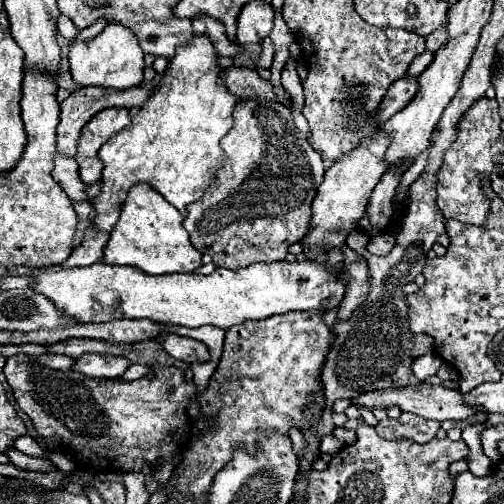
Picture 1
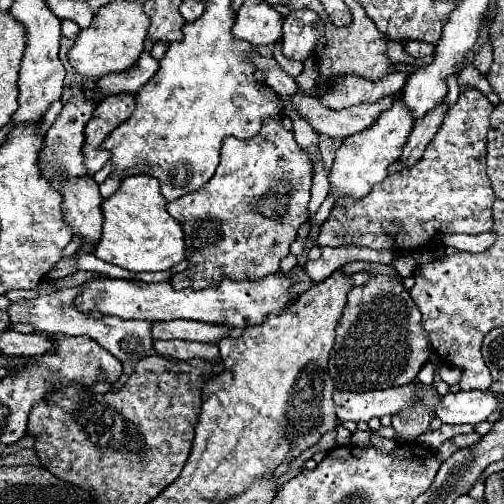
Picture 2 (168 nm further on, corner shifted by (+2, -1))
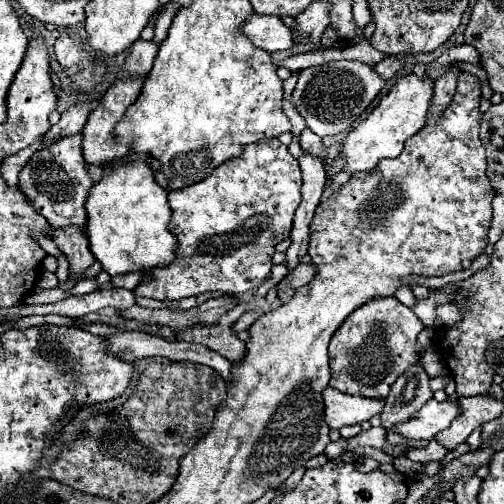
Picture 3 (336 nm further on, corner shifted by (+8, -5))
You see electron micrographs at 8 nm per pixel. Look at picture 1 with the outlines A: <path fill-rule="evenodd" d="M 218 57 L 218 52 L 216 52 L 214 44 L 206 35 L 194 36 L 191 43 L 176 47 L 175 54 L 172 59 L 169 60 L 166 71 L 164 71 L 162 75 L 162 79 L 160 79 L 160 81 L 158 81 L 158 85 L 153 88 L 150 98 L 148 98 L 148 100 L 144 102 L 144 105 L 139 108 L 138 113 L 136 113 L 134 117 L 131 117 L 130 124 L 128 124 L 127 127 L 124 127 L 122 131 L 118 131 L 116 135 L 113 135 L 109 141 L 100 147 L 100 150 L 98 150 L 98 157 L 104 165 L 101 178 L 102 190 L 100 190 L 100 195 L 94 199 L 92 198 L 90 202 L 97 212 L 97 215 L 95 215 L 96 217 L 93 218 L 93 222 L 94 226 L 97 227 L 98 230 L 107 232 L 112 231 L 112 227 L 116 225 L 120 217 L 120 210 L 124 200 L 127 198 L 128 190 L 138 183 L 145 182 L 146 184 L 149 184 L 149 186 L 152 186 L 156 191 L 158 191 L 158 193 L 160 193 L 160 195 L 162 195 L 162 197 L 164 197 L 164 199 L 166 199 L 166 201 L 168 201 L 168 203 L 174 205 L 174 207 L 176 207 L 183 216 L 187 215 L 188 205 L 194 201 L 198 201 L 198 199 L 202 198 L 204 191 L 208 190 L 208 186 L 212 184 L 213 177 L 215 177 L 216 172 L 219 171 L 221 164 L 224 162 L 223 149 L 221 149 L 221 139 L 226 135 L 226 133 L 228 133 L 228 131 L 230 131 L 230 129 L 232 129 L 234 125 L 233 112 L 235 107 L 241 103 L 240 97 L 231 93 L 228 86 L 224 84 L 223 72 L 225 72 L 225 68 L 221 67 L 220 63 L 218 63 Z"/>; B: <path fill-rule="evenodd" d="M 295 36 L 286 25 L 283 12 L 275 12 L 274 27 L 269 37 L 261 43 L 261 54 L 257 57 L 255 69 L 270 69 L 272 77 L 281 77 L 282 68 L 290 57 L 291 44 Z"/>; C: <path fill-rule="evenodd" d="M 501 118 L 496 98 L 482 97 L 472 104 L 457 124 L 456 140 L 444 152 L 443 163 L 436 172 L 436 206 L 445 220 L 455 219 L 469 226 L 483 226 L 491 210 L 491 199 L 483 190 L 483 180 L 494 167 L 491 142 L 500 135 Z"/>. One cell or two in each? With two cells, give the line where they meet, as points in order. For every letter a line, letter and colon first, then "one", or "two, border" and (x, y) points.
A: one
B: two, border (269, 35), (275, 50), (270, 68)
C: one

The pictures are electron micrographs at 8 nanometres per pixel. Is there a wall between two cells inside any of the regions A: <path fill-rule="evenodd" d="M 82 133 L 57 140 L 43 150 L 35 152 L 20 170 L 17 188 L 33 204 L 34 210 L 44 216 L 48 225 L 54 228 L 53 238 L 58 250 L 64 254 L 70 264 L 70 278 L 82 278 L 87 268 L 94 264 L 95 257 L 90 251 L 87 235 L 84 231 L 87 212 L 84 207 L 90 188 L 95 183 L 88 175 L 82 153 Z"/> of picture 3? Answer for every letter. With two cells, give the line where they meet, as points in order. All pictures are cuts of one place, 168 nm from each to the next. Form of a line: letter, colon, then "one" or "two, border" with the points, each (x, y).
A: two, border (54, 229), (72, 224), (79, 226), (83, 230)

